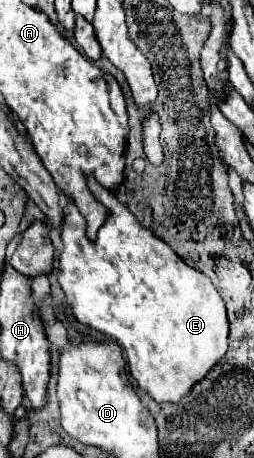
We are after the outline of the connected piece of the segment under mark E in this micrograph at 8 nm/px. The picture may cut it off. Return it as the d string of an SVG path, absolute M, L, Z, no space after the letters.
M89 177L89 189L91 189L91 193L95 195L95 199L101 203L101 205L105 205L107 207L107 211L109 211L109 217L105 219L105 223L101 225L101 229L99 229L99 235L97 235L97 239L95 241L89 241L87 239L87 235L85 235L85 219L79 215L79 211L75 209L75 203L69 199L69 197L65 197L65 207L63 207L63 223L61 223L61 241L63 241L63 251L61 251L61 255L59 255L59 285L61 285L61 289L63 289L63 293L65 293L65 297L67 297L67 303L71 305L71 311L73 311L73 317L79 321L79 323L83 323L83 325L89 325L89 327L93 327L93 329L97 329L97 331L101 331L101 333L105 333L105 335L109 335L125 353L127 353L127 359L129 359L129 371L131 371L131 375L133 375L133 379L137 381L137 385L139 385L139 389L141 391L145 391L149 397L153 397L155 401L177 401L177 399L181 399L185 393L189 393L189 389L191 389L191 385L193 385L193 381L199 381L201 377L205 377L205 373L225 355L225 351L227 351L227 335L229 335L229 323L227 323L227 315L225 315L225 305L223 305L223 299L219 297L219 293L217 293L217 289L213 287L213 283L211 283L211 279L207 277L207 275L201 275L201 271L197 271L197 269L193 269L193 267L189 267L189 265L185 265L183 263L183 259L165 243L165 241L161 241L159 237L155 237L149 229L145 229L145 227L141 227L139 225L139 221L135 219L135 215L107 189L107 187L103 187L103 185L99 185L97 181L95 181L95 177Z

